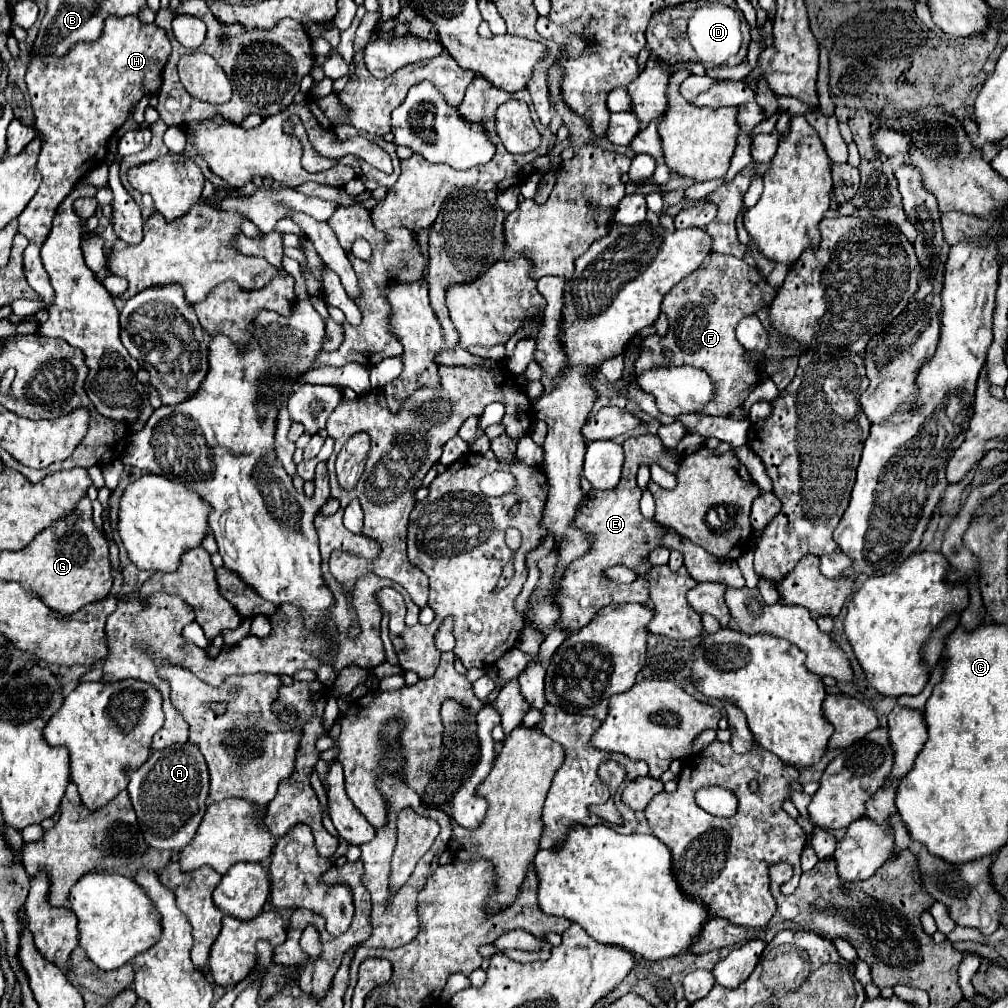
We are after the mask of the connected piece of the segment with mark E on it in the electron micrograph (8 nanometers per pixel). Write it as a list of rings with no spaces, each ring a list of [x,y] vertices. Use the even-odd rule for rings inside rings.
[[[637,435],[637,437],[629,437],[627,441],[623,441],[623,449],[625,449],[625,465],[623,465],[623,475],[621,481],[615,489],[609,491],[589,491],[585,493],[583,501],[581,501],[581,511],[577,511],[577,527],[581,527],[581,531],[585,531],[591,537],[591,545],[589,551],[581,557],[575,559],[573,563],[569,563],[569,567],[565,569],[565,575],[561,577],[561,583],[557,583],[557,587],[553,587],[553,575],[557,569],[557,555],[549,553],[547,557],[543,557],[537,567],[541,571],[541,577],[537,581],[537,587],[533,591],[533,595],[529,597],[529,603],[533,603],[533,599],[543,599],[545,595],[553,597],[553,603],[557,603],[557,607],[561,609],[559,621],[557,625],[569,633],[577,633],[585,623],[589,623],[593,619],[593,615],[611,603],[647,603],[649,599],[649,589],[647,589],[647,571],[651,569],[651,565],[645,561],[647,553],[657,549],[661,545],[661,537],[665,533],[673,533],[671,529],[655,523],[655,521],[647,521],[641,511],[639,511],[639,499],[641,499],[641,489],[637,487],[637,469],[641,463],[651,465],[653,461],[657,461],[663,469],[667,471],[677,471],[681,459],[667,455],[665,447],[661,445],[657,435]],[[613,565],[625,565],[629,569],[633,569],[639,579],[633,583],[611,583],[609,579],[603,577],[603,571],[607,567]]]

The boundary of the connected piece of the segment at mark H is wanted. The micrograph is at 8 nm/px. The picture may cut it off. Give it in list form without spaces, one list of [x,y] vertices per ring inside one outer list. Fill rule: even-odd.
[[[137,15],[127,17],[113,17],[105,19],[105,31],[97,43],[77,43],[65,59],[49,59],[49,55],[43,55],[41,59],[31,59],[25,83],[31,95],[33,113],[37,119],[37,129],[41,131],[43,145],[37,159],[37,169],[43,177],[43,183],[37,191],[37,195],[29,201],[25,211],[17,217],[19,221],[19,233],[29,239],[29,243],[43,243],[51,231],[53,215],[59,207],[59,203],[73,191],[73,187],[83,179],[89,171],[93,171],[97,165],[105,161],[109,139],[115,135],[115,131],[125,123],[133,107],[149,93],[153,107],[157,103],[157,91],[163,83],[163,67],[169,59],[171,43],[167,33],[157,27],[155,23],[141,23]]]

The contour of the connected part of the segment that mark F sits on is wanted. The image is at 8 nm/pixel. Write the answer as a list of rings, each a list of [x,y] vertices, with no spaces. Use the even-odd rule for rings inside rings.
[[[711,253],[697,271],[681,279],[669,295],[665,295],[661,309],[669,315],[669,333],[665,337],[649,335],[643,341],[641,357],[635,363],[635,373],[639,375],[639,367],[655,367],[663,365],[663,351],[669,349],[673,353],[671,363],[689,363],[693,367],[705,367],[709,379],[713,379],[715,395],[705,405],[705,409],[695,411],[697,415],[711,415],[711,417],[729,417],[737,407],[743,405],[747,395],[759,385],[759,377],[753,367],[743,357],[743,347],[737,343],[735,327],[737,323],[753,315],[757,307],[769,307],[771,299],[775,297],[775,289],[771,289],[765,277],[755,269],[749,267],[743,259],[731,255]],[[701,291],[713,291],[717,297],[715,303],[709,303],[701,297]]]

